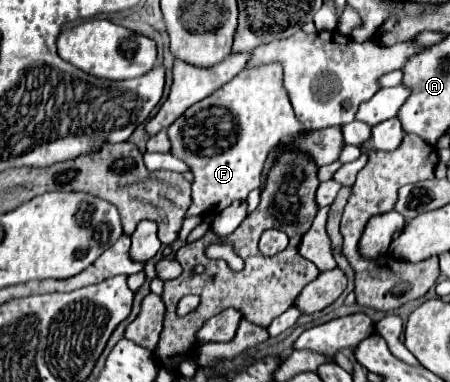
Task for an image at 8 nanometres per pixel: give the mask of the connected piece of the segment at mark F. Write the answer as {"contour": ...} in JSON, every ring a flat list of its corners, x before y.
{"contour":[[276,63,260,65,256,69,244,69,210,97,192,105,180,119,168,127,168,137,172,141,172,155,180,157,192,167,192,203,186,211,190,215,216,215,226,209,232,201,242,201,252,189,262,185,262,169,268,153,284,139,302,131,300,121,294,115,292,103,282,83,282,69]]}

